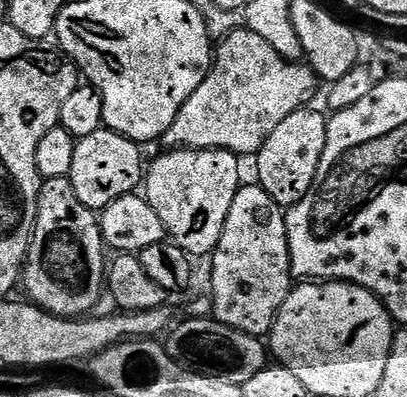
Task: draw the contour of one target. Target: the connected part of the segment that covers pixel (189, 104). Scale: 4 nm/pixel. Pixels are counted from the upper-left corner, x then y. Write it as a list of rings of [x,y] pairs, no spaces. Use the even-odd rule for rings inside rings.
[[[239,26],[216,49],[213,58],[213,67],[210,68],[207,78],[183,102],[175,122],[165,131],[163,140],[170,149],[174,148],[218,148],[237,153],[238,157],[252,157],[263,146],[263,142],[291,114],[310,103],[309,95],[313,92],[315,73],[312,68],[301,62],[286,60],[268,45],[263,38],[253,33],[246,26]]]

